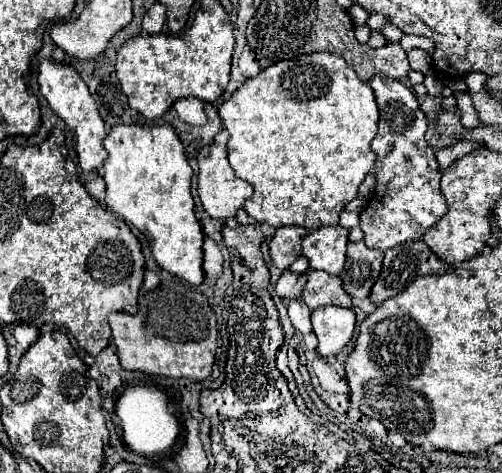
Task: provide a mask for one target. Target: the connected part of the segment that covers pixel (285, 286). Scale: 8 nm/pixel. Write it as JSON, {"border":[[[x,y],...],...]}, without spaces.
{"border":[[[284,270],[284,274],[280,276],[280,280],[276,282],[276,294],[282,296],[282,298],[288,298],[288,300],[296,300],[302,296],[302,288],[308,280],[308,272],[306,274],[294,274],[294,272],[288,272]]]}

